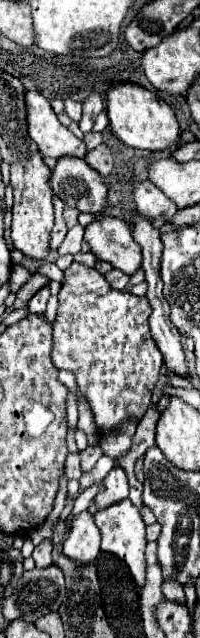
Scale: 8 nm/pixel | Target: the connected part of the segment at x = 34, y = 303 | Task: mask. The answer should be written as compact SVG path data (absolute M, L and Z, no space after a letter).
M42 288L42 292L38 292L38 294L28 302L28 310L30 310L32 314L44 314L46 304L48 304L48 298L50 298L50 290L48 290L48 288Z

